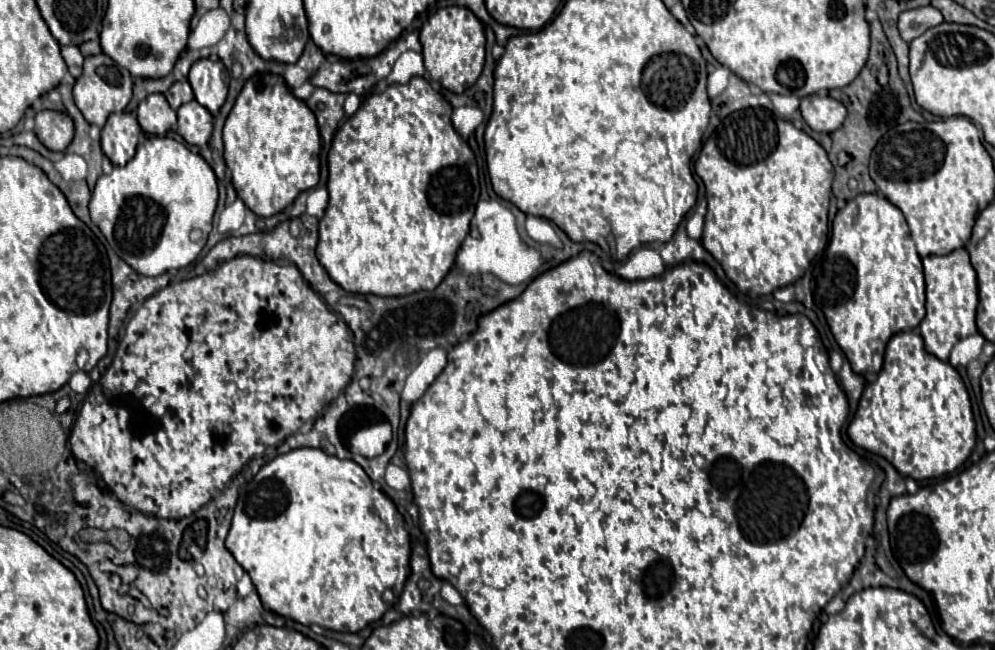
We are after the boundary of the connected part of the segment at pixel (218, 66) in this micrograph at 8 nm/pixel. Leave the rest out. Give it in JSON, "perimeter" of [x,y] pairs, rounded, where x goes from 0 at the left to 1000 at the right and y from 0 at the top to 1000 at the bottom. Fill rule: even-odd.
{"perimeter":[[[198,92],[192,102],[190,126],[196,142],[196,154],[206,163],[214,178],[220,175],[220,166],[224,163],[228,151],[228,129],[230,129],[230,111],[220,92]]]}

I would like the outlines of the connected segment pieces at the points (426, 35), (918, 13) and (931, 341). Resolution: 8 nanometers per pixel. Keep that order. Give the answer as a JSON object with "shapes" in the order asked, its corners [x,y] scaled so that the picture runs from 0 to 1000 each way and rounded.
{"shapes":[[[[463,9],[441,12],[421,46],[425,68],[425,92],[431,117],[453,142],[467,142],[477,129],[487,95],[487,49],[481,28]]],[[[938,9],[920,12],[920,15],[912,15],[904,25],[904,49],[910,65],[916,65],[946,34],[948,34],[948,22],[942,12],[938,12]]],[[[970,382],[958,385],[952,394],[932,394],[928,397],[930,415],[930,443],[932,443],[932,486],[928,489],[924,508],[930,523],[930,538],[944,554],[954,554],[958,532],[982,514],[980,480],[984,468],[982,449],[982,422],[974,403],[974,388]]]]}

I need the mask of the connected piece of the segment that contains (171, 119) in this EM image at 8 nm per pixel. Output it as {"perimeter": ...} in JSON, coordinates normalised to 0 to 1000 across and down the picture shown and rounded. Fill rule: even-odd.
{"perimeter":[[[150,145],[138,166],[138,185],[148,206],[166,209],[176,197],[176,169],[168,160],[164,145]]]}

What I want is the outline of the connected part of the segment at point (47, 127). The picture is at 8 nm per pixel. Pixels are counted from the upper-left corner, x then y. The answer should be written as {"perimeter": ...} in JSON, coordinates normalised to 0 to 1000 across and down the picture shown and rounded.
{"perimeter":[[[41,169],[35,178],[33,203],[49,231],[61,234],[69,225],[73,212],[73,185],[67,175],[55,169]]]}

